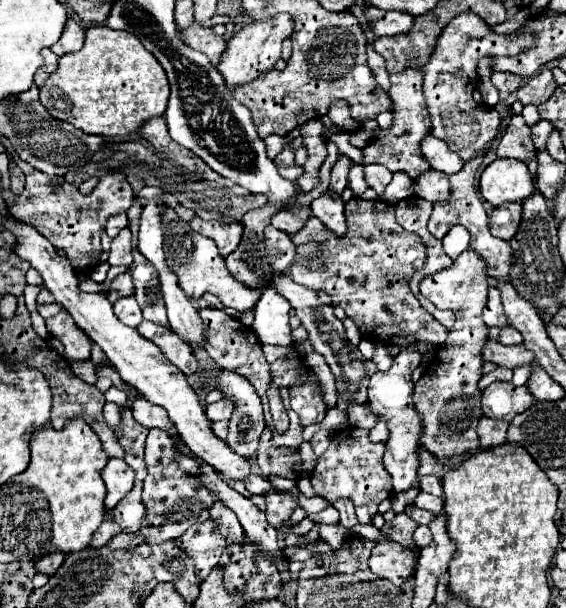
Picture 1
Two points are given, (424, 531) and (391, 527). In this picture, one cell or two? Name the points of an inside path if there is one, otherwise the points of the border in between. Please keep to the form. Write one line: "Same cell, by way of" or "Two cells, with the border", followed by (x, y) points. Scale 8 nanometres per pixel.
Two cells, with the border (419, 525), (418, 528), (416, 528), (416, 531), (413, 533), (414, 544), (419, 548), (419, 550)

